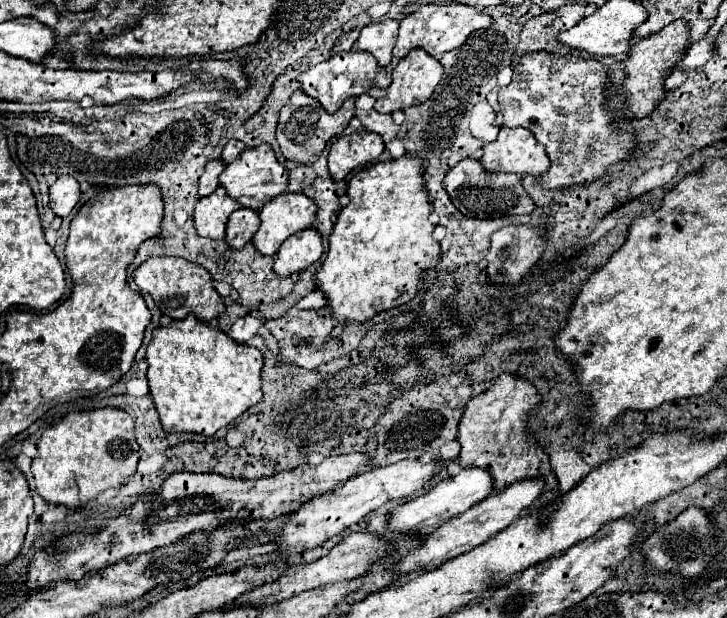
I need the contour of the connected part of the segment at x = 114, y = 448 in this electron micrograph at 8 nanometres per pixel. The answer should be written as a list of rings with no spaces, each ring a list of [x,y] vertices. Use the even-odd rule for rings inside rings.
[[[96,408],[84,412],[70,412],[58,424],[44,430],[38,440],[38,454],[32,458],[32,474],[36,478],[38,494],[50,504],[64,504],[70,508],[86,506],[100,492],[118,488],[122,478],[132,476],[138,464],[138,442],[134,436],[134,420],[118,408]]]

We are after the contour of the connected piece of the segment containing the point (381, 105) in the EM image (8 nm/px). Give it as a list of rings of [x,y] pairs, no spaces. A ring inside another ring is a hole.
[[[412,50],[406,58],[402,58],[396,64],[396,68],[392,72],[392,84],[386,90],[372,88],[368,94],[376,100],[374,110],[378,110],[382,114],[396,112],[396,110],[404,110],[404,108],[410,108],[410,106],[426,102],[432,96],[432,88],[438,86],[440,78],[442,78],[440,62],[436,58],[432,58],[428,52],[424,52],[424,50]]]

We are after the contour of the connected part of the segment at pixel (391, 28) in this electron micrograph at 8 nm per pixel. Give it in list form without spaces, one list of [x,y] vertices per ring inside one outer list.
[[[380,20],[362,28],[358,38],[358,48],[370,52],[380,66],[388,66],[392,60],[392,48],[398,36],[396,20]]]

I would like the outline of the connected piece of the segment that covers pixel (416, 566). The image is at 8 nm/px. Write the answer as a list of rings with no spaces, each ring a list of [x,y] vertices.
[[[532,478],[532,480],[522,480],[522,482],[514,482],[510,486],[506,486],[500,492],[494,492],[492,496],[488,496],[488,500],[482,500],[480,504],[472,506],[468,512],[452,518],[450,522],[446,522],[444,526],[440,526],[438,530],[434,530],[420,548],[416,548],[412,554],[408,554],[406,558],[402,558],[402,562],[398,564],[400,572],[406,574],[418,574],[424,570],[436,570],[438,566],[442,566],[444,562],[448,562],[450,558],[456,558],[464,552],[470,552],[472,548],[480,546],[482,542],[490,540],[492,536],[496,536],[500,530],[508,528],[524,510],[528,510],[538,496],[544,490],[544,480],[542,478]]]

